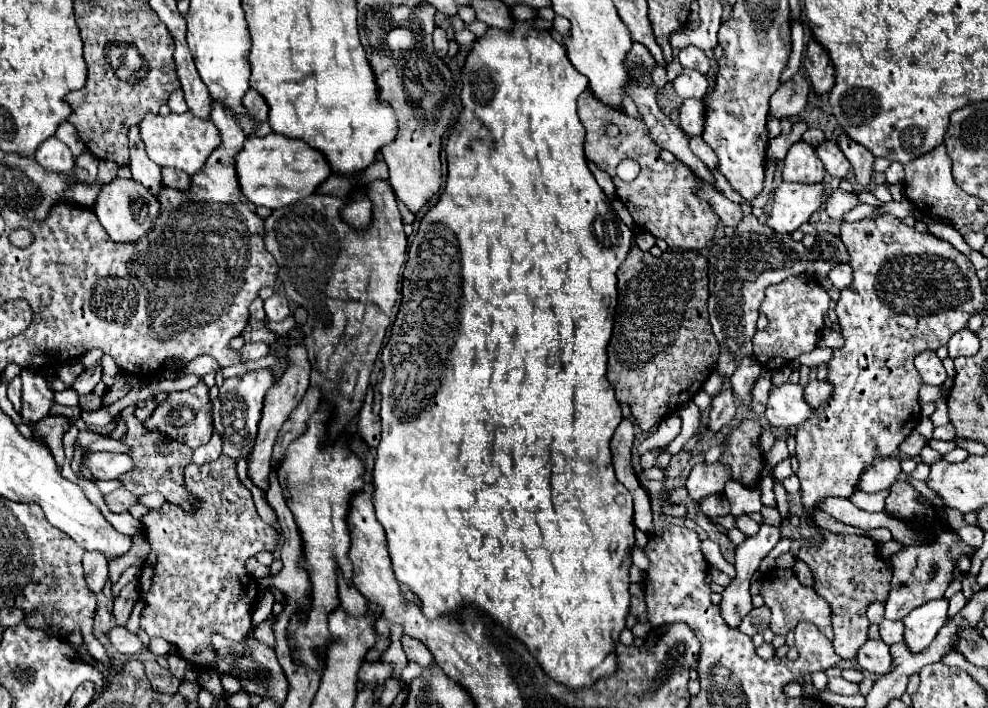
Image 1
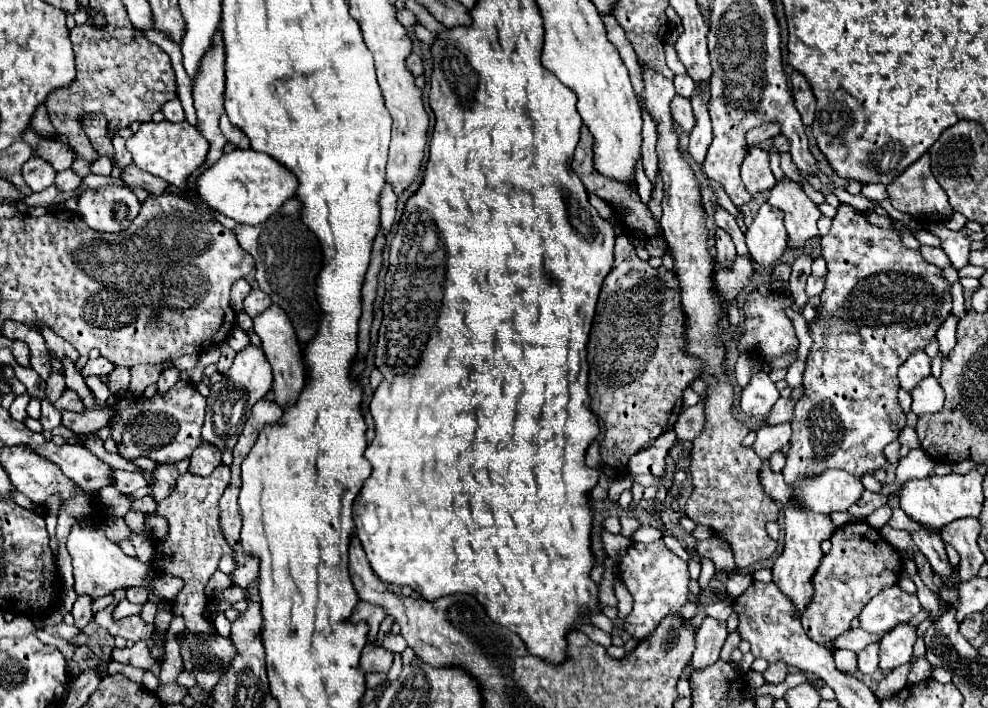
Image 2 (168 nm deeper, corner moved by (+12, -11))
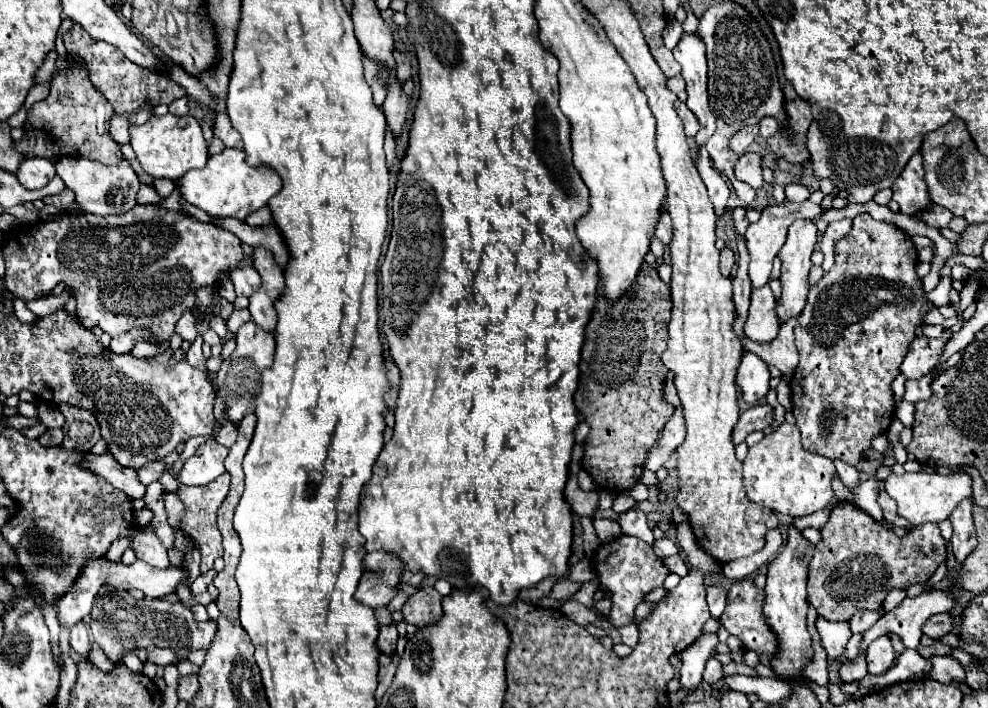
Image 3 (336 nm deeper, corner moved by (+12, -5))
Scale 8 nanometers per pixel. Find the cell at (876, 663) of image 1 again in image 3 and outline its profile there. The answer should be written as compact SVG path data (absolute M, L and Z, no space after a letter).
M822 618L816 620L816 628L822 638L822 646L830 660L840 660L844 656L846 644L850 642L850 624L848 622L826 622Z

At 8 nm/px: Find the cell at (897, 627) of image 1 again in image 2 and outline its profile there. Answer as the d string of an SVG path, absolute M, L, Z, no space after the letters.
M878 642L868 644L858 652L858 670L862 674L874 674L878 670Z

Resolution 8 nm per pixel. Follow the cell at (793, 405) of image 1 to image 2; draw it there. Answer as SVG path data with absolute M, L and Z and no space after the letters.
M756 372L748 386L742 390L740 396L740 406L748 416L756 416L756 418L766 418L770 408L776 404L776 400L780 398L776 384L770 380L770 376L766 372Z

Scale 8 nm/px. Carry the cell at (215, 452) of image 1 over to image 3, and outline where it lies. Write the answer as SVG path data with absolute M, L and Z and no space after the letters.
M208 438L202 446L198 446L194 456L190 456L184 462L178 474L178 482L186 486L200 486L216 480L224 472L226 456L228 456L228 448Z

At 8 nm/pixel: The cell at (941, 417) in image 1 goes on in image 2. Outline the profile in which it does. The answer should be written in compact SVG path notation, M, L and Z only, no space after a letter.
M934 376L922 380L910 394L912 394L912 412L918 416L940 412L944 406L944 392Z

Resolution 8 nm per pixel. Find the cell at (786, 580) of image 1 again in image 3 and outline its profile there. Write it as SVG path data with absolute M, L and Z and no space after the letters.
M752 576L742 578L742 580L734 582L732 588L728 590L728 604L722 614L722 626L732 636L740 638L748 650L754 650L756 654L774 656L778 652L778 636L774 634L774 630L770 630L770 624L766 622L766 618L762 614L762 606L764 606L764 590L754 584Z

